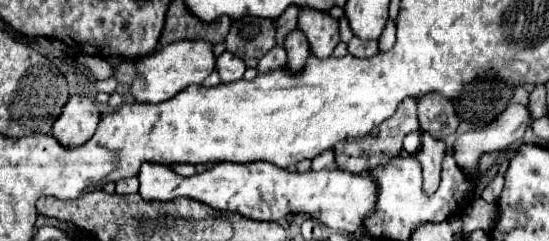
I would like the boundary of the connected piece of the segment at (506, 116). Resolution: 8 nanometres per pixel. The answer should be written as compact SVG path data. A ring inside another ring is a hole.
M511 103L495 121L483 129L473 129L459 135L451 147L453 157L467 175L473 175L479 171L479 159L483 153L505 151L523 137L527 125L531 125L529 109Z

